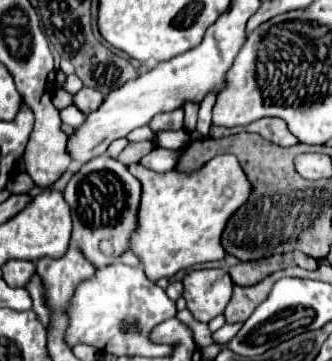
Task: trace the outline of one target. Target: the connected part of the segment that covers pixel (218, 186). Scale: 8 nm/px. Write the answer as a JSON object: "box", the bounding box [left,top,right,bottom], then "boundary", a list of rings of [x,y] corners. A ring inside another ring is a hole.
{"box":[127,154,253,280],"boundary":[[[233,154],[215,156],[195,172],[157,174],[141,164],[127,166],[141,182],[143,196],[139,206],[139,232],[131,236],[131,250],[141,258],[149,280],[171,278],[179,270],[227,256],[221,246],[223,230],[229,218],[249,200],[253,186]],[[227,186],[227,196],[223,194]]]}

